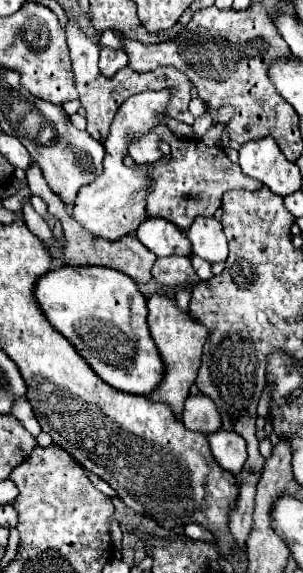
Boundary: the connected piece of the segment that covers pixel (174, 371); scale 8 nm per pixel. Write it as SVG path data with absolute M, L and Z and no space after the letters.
M152 294L148 298L148 326L150 326L150 334L160 350L160 356L164 360L166 366L166 374L162 384L150 394L150 400L154 402L164 402L170 404L174 414L180 416L182 408L184 408L184 400L188 398L188 390L196 380L198 368L200 368L200 356L202 356L202 348L208 340L208 328L204 324L198 324L190 312L184 312L178 308L176 300L166 296L166 294Z

